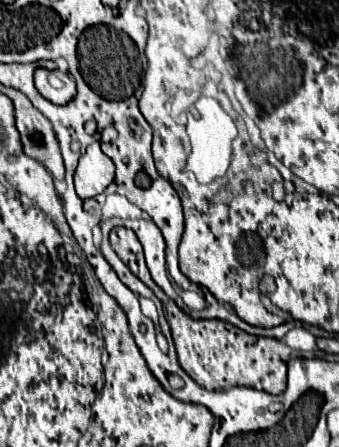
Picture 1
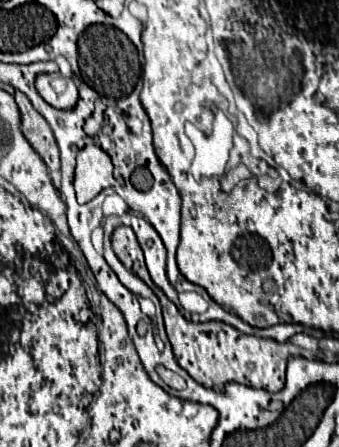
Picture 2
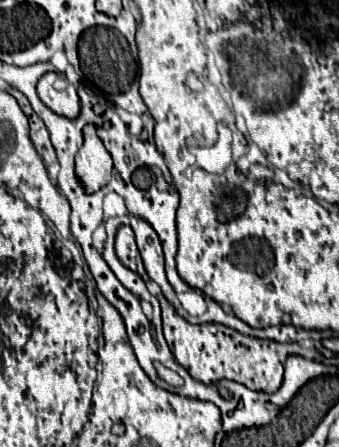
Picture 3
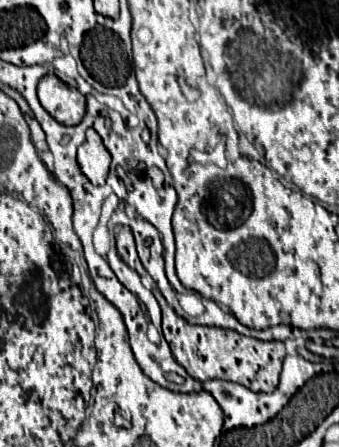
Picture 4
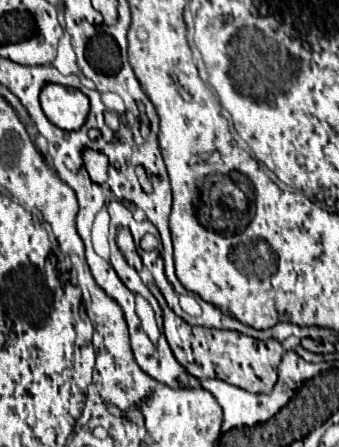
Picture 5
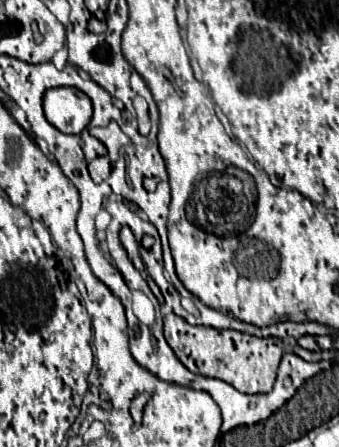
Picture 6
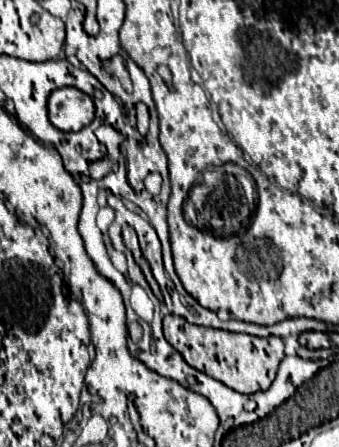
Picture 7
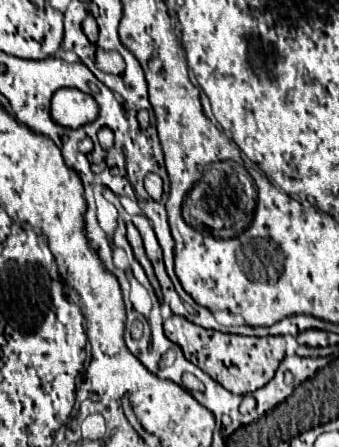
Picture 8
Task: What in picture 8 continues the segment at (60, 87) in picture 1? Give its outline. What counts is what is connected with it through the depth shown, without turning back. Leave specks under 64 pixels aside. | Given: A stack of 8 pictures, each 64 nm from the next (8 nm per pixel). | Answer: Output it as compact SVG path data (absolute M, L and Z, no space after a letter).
M60 88L52 96L52 120L64 128L80 128L98 116L98 104L90 94L78 88Z

